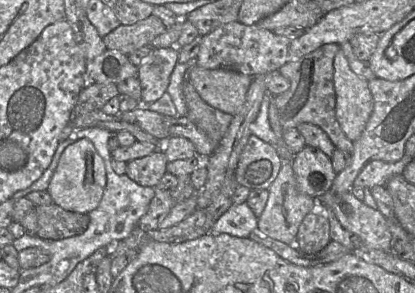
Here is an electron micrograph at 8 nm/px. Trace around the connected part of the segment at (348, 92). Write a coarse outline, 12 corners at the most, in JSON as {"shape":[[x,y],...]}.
{"shape":[[334,58],[336,119],[355,142],[373,111],[369,81]]}

